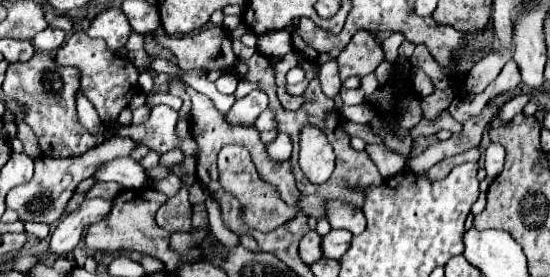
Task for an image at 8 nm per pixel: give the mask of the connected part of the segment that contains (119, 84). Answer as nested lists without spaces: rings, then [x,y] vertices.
[[[83,30],[75,32],[59,50],[55,56],[55,62],[59,66],[77,66],[81,70],[81,88],[83,94],[87,94],[87,100],[95,106],[105,126],[113,126],[117,122],[119,112],[131,102],[131,96],[137,92],[137,70],[135,66],[125,58],[113,54],[103,40],[89,38]]]

